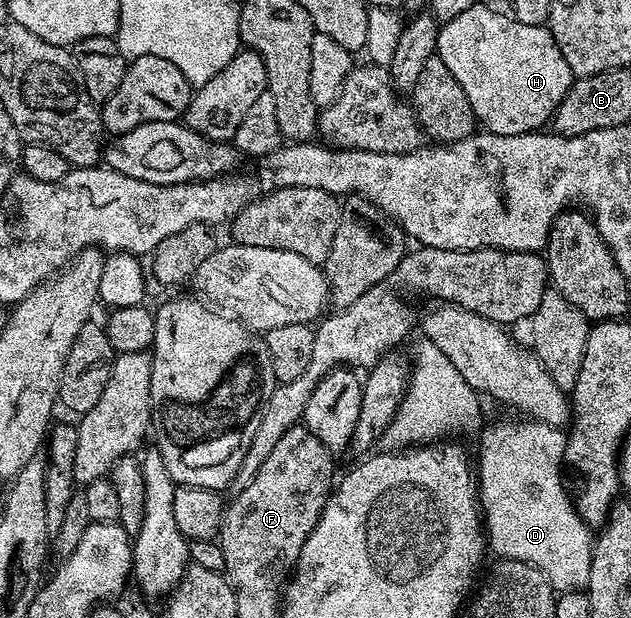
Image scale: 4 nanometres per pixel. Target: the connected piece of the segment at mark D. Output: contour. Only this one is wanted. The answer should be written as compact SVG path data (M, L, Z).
M521 420L486 423L479 433L481 441L477 444L477 456L481 461L476 461L475 476L479 481L479 508L483 513L488 547L497 558L533 565L547 578L554 593L588 589L595 536L590 525L579 518L565 490L563 454L566 433L561 428L552 428L550 424Z

